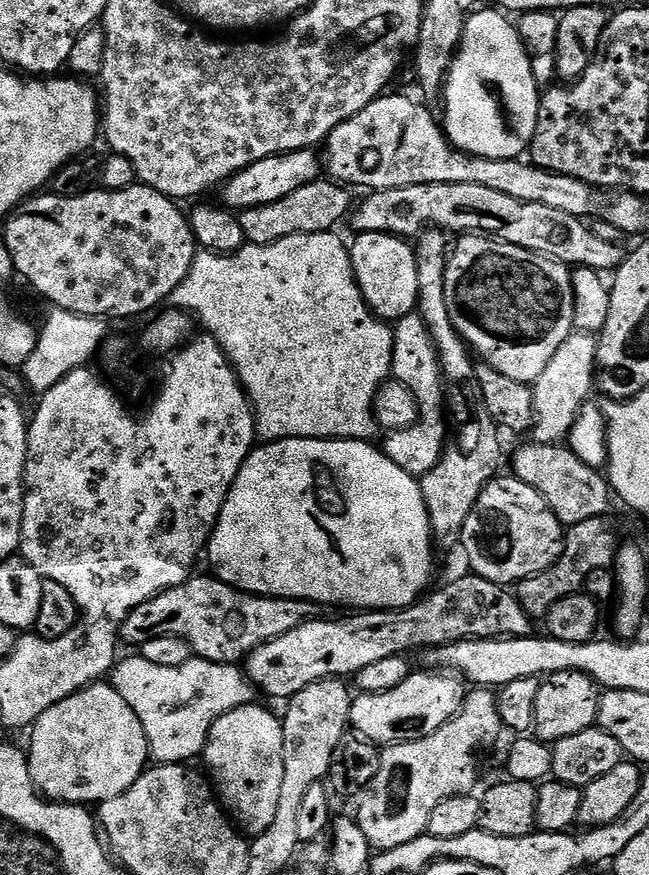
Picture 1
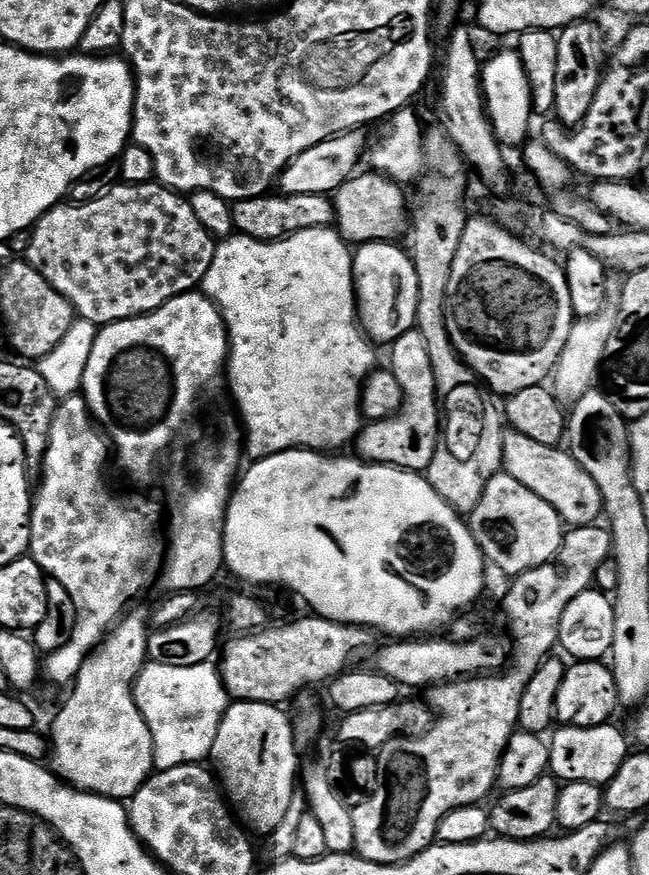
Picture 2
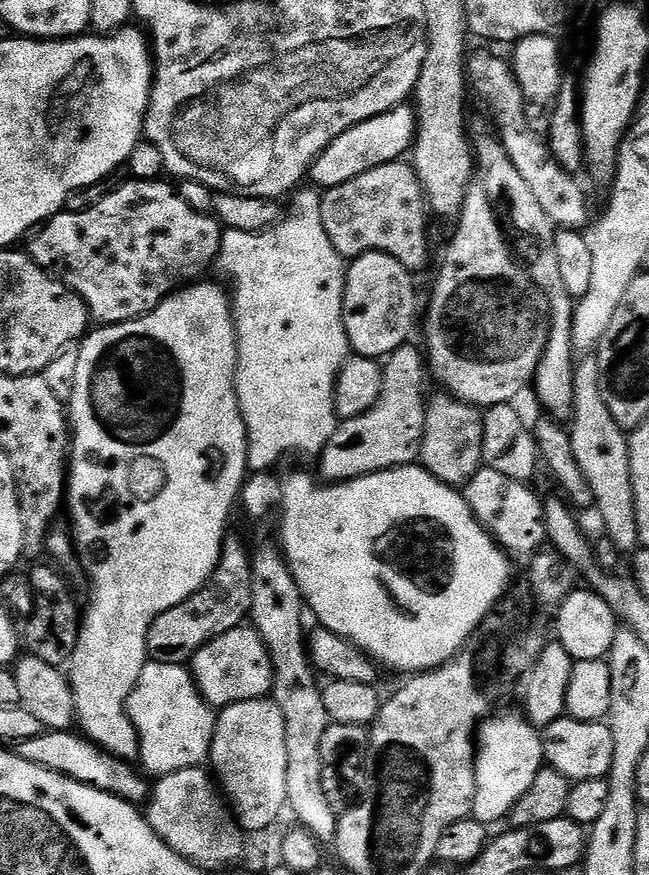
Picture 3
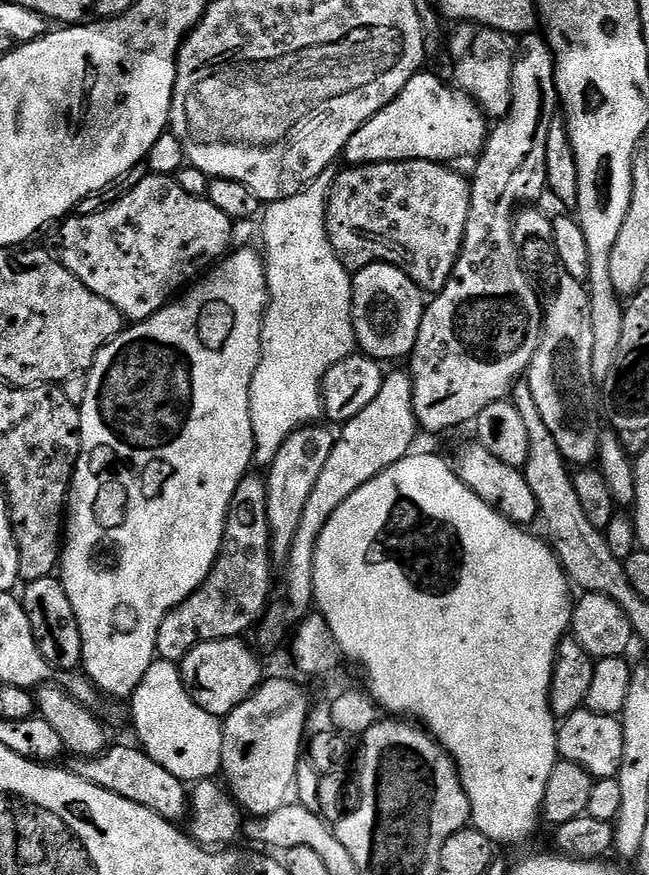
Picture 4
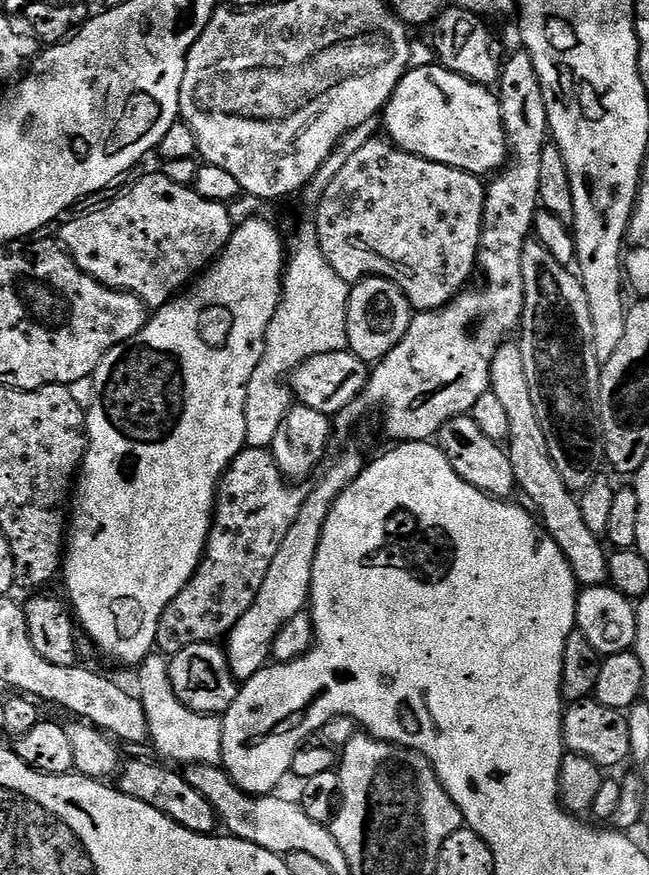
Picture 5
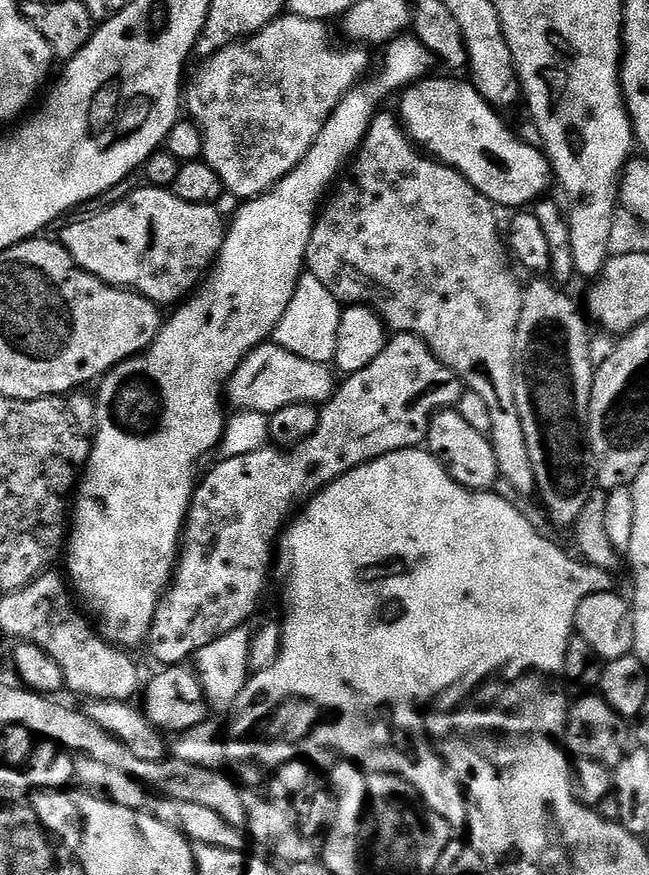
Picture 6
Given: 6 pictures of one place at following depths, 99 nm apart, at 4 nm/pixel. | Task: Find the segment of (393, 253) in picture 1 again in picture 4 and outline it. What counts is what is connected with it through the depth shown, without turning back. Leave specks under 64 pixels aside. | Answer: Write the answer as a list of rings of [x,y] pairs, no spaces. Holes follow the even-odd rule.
[[[367,264],[352,276],[352,324],[359,351],[377,362],[411,355],[426,307],[425,293],[393,264]]]

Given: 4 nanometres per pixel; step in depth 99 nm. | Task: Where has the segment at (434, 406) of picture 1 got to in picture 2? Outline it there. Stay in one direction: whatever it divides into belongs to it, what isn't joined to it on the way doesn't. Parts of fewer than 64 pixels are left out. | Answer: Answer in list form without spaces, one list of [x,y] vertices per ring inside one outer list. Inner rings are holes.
[[[416,330],[402,334],[392,341],[390,351],[392,353],[388,356],[387,367],[396,381],[402,381],[402,403],[398,411],[385,420],[374,420],[361,427],[354,440],[355,455],[369,464],[391,464],[393,468],[423,473],[436,452],[438,439],[437,423],[426,422],[427,414],[433,412],[434,404],[437,405],[438,402],[433,381],[430,379],[432,357],[428,355],[428,347]]]

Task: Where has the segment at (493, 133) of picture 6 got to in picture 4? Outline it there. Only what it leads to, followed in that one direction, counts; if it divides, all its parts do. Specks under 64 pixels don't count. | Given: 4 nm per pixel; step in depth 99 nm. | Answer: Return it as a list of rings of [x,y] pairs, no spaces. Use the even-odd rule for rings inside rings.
[[[429,70],[416,72],[406,86],[374,118],[370,118],[346,142],[342,153],[349,165],[381,164],[399,160],[456,162],[463,156],[475,157],[484,147],[490,131],[485,112],[472,97],[443,84]]]

